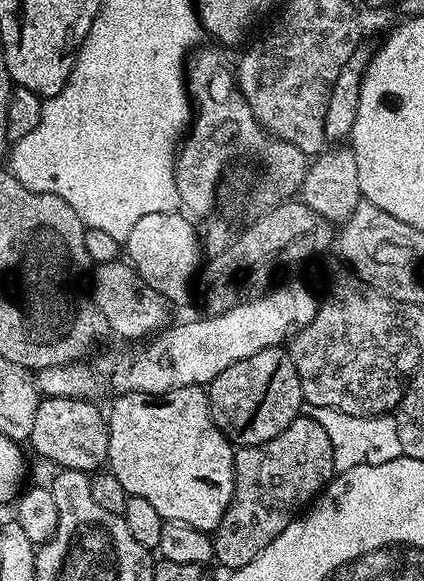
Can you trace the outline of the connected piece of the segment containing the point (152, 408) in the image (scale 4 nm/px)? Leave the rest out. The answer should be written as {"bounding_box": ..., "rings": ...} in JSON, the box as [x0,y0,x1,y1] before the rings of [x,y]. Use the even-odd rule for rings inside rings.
{"bounding_box":[105,385,235,531],"rings":[[[190,385],[168,393],[120,393],[114,399],[107,417],[109,451],[105,465],[117,475],[117,483],[130,496],[147,500],[164,521],[180,521],[189,523],[189,527],[214,531],[235,490],[235,449],[211,418],[207,389]]]}

